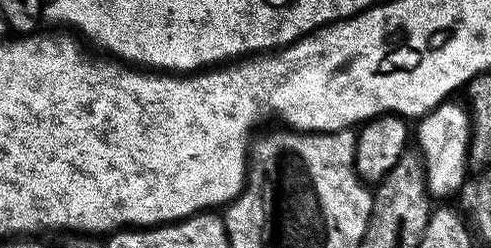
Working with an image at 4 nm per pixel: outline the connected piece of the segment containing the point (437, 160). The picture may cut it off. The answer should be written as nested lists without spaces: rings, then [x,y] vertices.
[[[446,100],[440,106],[425,114],[423,118],[419,119],[414,126],[414,142],[416,140],[418,153],[424,159],[424,175],[428,181],[428,193],[433,199],[448,200],[451,194],[456,194],[464,186],[464,177],[470,174],[468,169],[468,145],[472,139],[472,116],[468,112],[467,105],[461,104],[460,106],[456,100]]]

